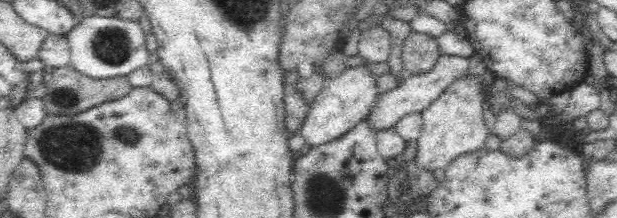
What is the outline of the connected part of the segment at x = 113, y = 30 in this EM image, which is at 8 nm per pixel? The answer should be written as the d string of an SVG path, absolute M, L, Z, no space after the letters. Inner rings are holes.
M87 16L67 34L70 48L68 66L91 78L109 79L127 76L136 68L149 65L150 52L146 48L146 34L136 20L115 17Z

